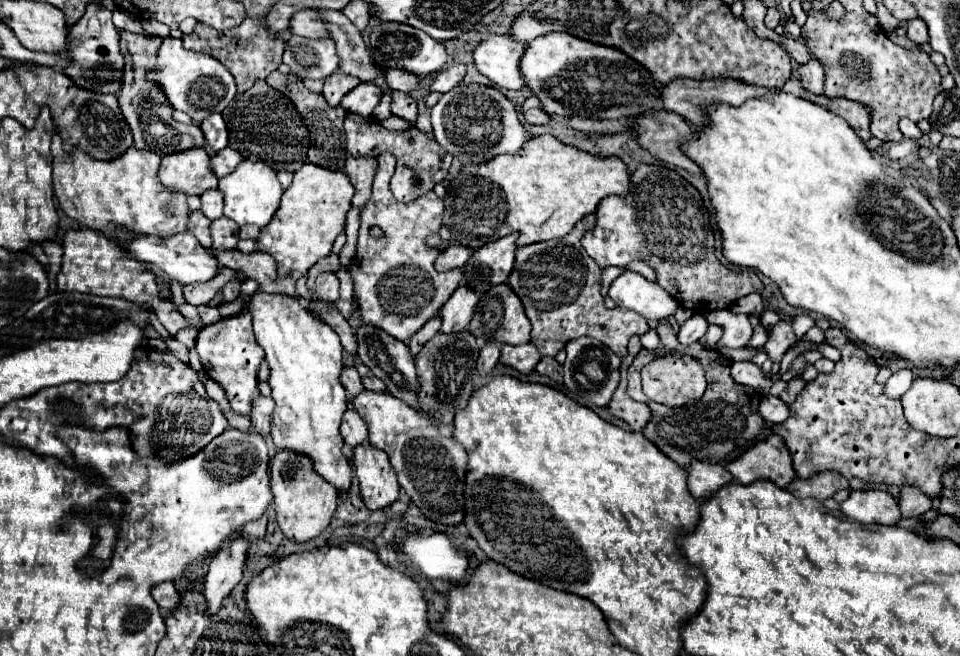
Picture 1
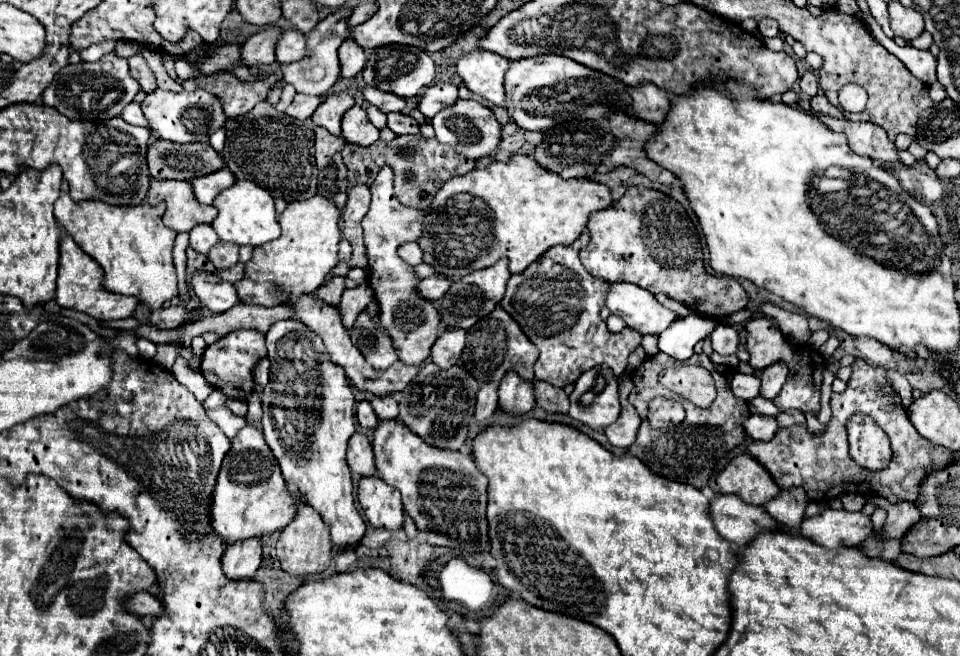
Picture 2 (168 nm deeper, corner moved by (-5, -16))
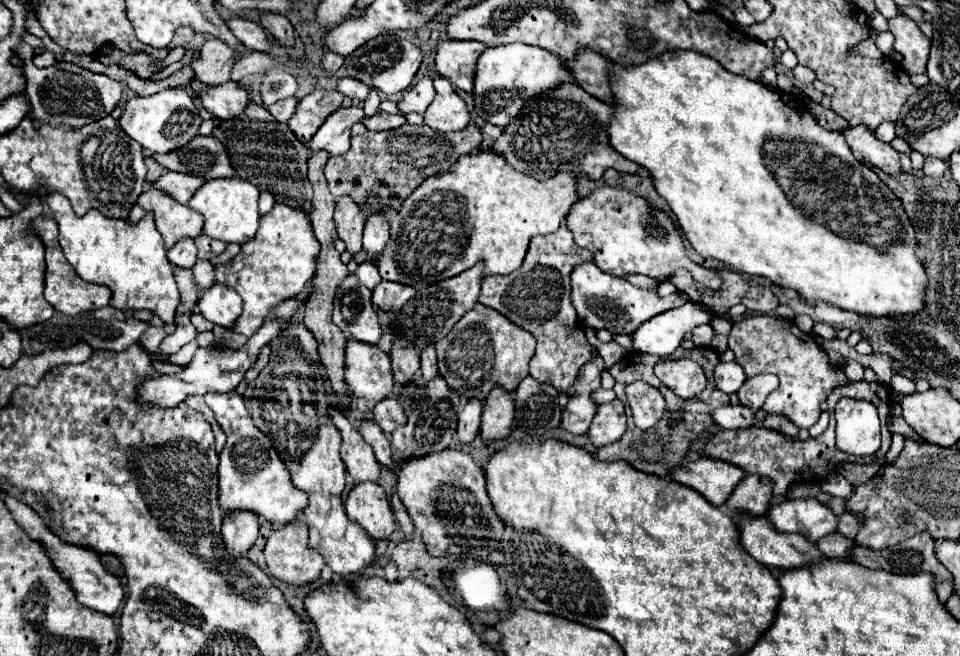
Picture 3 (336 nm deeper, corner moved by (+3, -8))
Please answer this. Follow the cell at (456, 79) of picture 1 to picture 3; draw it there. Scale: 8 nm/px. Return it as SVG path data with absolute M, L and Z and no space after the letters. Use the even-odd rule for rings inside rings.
M424 76L420 78L412 88L408 88L404 94L402 94L402 100L398 102L398 108L402 114L408 114L408 112L418 112L418 114L424 114L424 110L432 104L436 92L434 92L434 84L432 84L432 78Z

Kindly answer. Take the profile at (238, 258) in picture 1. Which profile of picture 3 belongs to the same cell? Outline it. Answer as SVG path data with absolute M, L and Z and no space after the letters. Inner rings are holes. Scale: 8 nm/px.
M348 340L346 342L346 350L344 350L344 378L346 384L352 386L352 394L370 402L380 402L388 396L394 394L394 376L392 376L392 368L390 368L390 360L388 354L384 350L380 350L374 344L364 344L358 340Z

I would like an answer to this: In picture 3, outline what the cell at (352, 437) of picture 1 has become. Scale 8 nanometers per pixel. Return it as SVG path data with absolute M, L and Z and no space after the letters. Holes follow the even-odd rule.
M330 408L330 412L334 416L334 424L342 434L340 456L346 464L346 472L356 482L376 482L380 474L380 464L372 452L372 446L360 436L360 432L348 422L348 418L338 408Z

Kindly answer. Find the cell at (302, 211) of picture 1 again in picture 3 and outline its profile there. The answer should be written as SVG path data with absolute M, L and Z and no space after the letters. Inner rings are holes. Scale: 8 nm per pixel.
M274 204L274 208L266 216L262 216L256 240L242 244L232 262L216 266L216 282L232 286L244 300L244 312L236 320L233 331L250 338L260 330L272 306L276 306L284 298L308 290L316 274L320 248L322 246L314 236L312 218L308 212L290 208L286 204Z

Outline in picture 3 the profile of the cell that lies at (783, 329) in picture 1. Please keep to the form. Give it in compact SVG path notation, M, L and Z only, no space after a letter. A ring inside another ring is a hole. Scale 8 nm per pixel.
M758 374L752 376L744 382L744 386L740 388L738 396L740 396L740 404L750 406L754 412L764 404L766 396L778 388L778 378L774 374Z

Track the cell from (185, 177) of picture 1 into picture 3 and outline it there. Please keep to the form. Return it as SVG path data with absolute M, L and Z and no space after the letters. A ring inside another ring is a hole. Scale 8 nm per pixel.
M148 186L140 198L136 200L132 214L128 220L136 222L138 218L142 218L148 210L154 212L156 218L156 228L164 238L166 248L172 248L180 238L190 236L196 238L202 232L202 224L204 224L204 216L200 216L200 212L192 210L186 204L176 202L172 196L168 196L166 192ZM140 208L140 214L136 214L134 210Z

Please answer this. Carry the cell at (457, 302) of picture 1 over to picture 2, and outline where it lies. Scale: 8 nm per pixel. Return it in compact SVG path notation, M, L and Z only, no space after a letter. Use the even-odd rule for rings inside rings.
M446 330L436 344L432 346L432 356L430 360L440 368L440 370L448 370L452 364L458 362L460 352L464 348L466 342L466 332L464 330Z

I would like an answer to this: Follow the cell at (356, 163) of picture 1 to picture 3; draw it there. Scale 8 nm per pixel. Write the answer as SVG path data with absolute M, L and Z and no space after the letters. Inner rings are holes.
M342 196L336 202L334 222L336 222L336 230L338 230L340 240L344 240L346 244L346 250L352 256L360 252L362 250L362 232L364 232L366 218L364 218L362 210L358 208L358 204L350 196Z

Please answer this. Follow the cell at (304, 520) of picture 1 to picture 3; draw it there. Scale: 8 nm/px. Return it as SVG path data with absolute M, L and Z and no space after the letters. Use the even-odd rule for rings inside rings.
M300 518L288 522L286 526L282 526L280 530L274 530L270 534L266 548L264 548L264 556L266 556L268 572L272 576L276 576L278 580L284 580L288 584L296 584L296 586L306 584L306 582L314 582L320 576L320 570L324 566L324 558L308 546L306 522L300 520Z

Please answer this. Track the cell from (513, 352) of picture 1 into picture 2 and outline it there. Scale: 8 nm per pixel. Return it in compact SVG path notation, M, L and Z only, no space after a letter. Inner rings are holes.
M508 372L498 388L498 404L506 414L522 416L534 408L534 386L524 382L516 372Z

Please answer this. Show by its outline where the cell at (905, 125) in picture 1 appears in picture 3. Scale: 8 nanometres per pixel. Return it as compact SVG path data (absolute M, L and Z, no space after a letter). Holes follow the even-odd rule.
M884 122L884 124L880 124L880 128L876 128L876 136L878 136L880 140L892 142L892 140L896 138L896 130L894 130L894 124L890 124L890 122Z

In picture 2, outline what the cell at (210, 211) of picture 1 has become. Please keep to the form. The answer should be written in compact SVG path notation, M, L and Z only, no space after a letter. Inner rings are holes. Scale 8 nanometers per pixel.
M198 224L190 232L190 248L198 254L208 254L208 250L218 242L216 232L210 228L210 224Z

